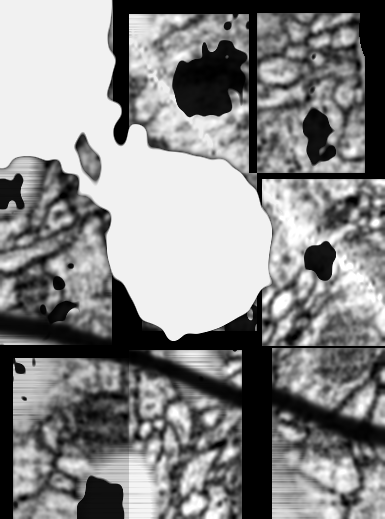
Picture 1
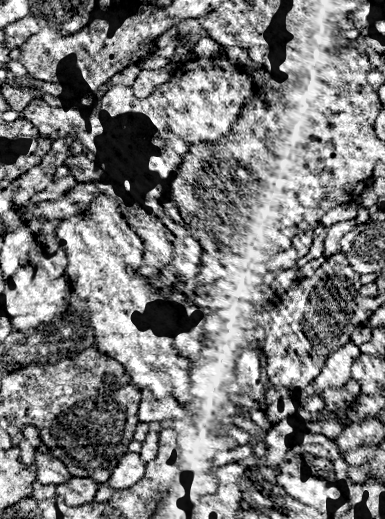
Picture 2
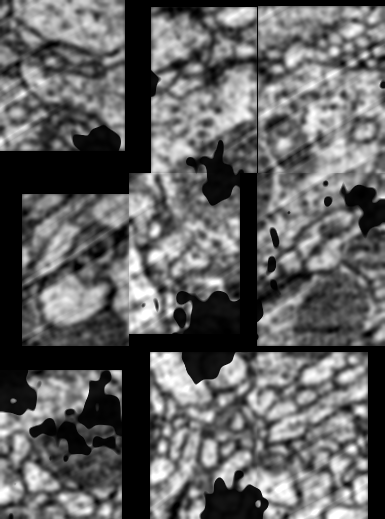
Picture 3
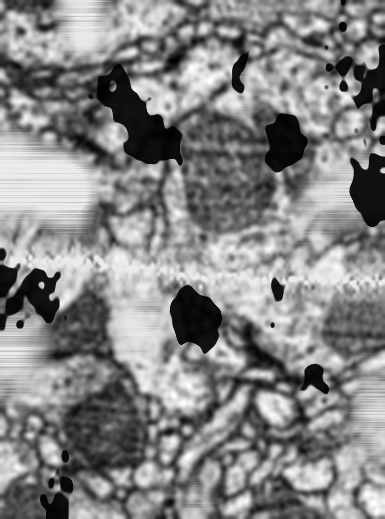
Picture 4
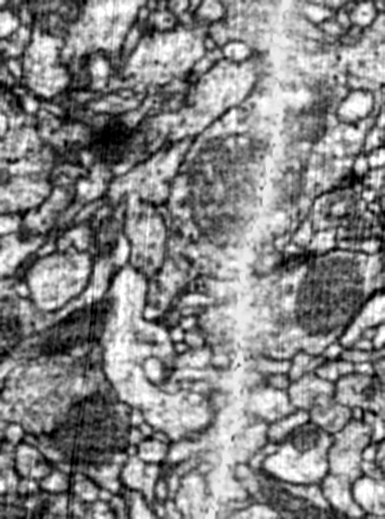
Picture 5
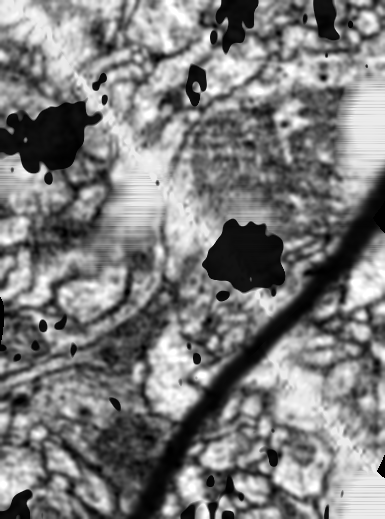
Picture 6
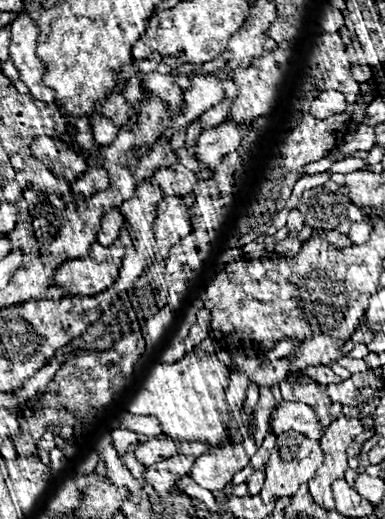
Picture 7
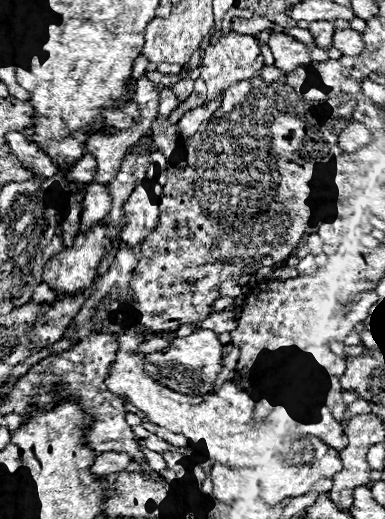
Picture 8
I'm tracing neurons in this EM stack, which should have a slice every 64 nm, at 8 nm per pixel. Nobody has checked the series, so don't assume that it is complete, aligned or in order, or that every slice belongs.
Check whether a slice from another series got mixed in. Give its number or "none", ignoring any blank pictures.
none

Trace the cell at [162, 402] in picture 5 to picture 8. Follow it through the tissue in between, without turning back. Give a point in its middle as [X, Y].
[220, 427]

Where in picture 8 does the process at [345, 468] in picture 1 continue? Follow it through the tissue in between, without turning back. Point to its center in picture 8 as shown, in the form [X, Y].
[302, 462]

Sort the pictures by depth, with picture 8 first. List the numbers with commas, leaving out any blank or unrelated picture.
8, 7, 6, 5, 4, 3, 2, 1

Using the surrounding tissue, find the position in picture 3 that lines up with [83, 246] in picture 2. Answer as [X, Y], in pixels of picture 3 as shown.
[111, 258]

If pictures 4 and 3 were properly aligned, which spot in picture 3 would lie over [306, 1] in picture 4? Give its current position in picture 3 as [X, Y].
[332, 10]

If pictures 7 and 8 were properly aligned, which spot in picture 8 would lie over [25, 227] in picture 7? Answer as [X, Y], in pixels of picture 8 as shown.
[12, 225]

